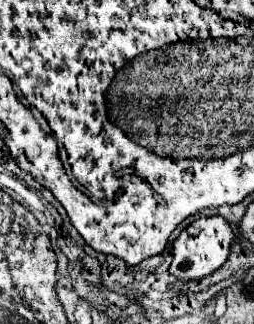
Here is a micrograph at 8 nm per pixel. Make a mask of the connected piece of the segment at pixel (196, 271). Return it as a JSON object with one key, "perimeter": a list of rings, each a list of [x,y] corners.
{"perimeter":[[[221,216],[211,218],[197,218],[193,220],[173,242],[173,262],[169,272],[181,280],[201,280],[221,268],[229,256],[229,246],[233,238],[233,230],[229,222]]]}

